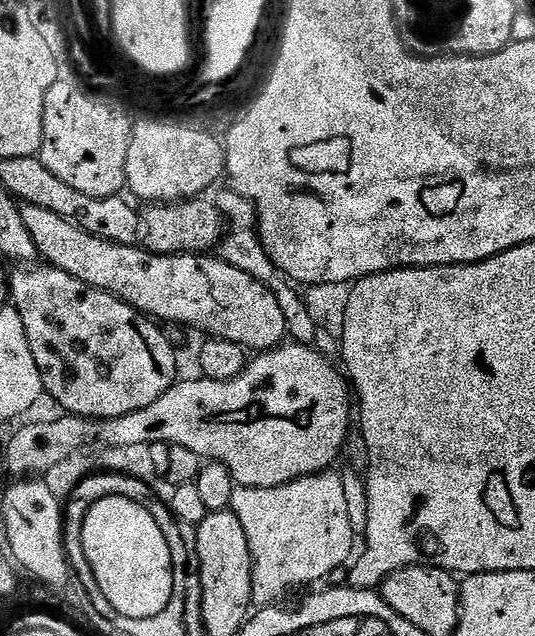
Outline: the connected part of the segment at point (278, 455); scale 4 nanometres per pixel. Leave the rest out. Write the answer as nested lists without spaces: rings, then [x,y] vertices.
[[[285,342],[278,348],[253,355],[245,363],[244,369],[234,378],[229,380],[195,379],[181,379],[173,384],[170,390],[166,390],[166,394],[162,394],[162,398],[158,398],[158,402],[150,402],[150,406],[146,406],[142,410],[134,410],[116,420],[93,420],[87,416],[60,414],[57,420],[36,420],[33,424],[21,423],[19,425],[21,428],[8,440],[8,449],[4,452],[4,464],[8,467],[8,472],[12,475],[12,478],[32,478],[37,474],[47,474],[50,468],[57,465],[62,459],[76,453],[83,453],[88,450],[91,444],[97,444],[100,448],[136,448],[139,444],[147,446],[154,442],[162,442],[169,446],[186,446],[186,450],[194,450],[194,454],[198,454],[201,461],[226,466],[226,470],[232,476],[233,485],[242,488],[277,488],[283,484],[294,482],[298,478],[316,476],[319,472],[329,471],[335,465],[332,463],[335,460],[337,463],[341,459],[344,446],[348,443],[348,429],[354,420],[354,400],[350,395],[349,381],[342,375],[341,369],[333,361],[324,357],[315,347],[295,342]]]

